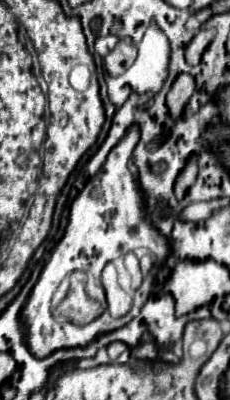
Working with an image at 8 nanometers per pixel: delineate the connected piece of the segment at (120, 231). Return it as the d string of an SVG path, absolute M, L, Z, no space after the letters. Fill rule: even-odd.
M131 126L127 136L109 152L105 164L95 174L95 178L91 178L85 184L85 188L79 192L79 196L71 204L71 214L69 214L69 224L65 228L65 234L57 242L51 260L45 264L37 284L33 286L31 298L27 298L27 306L23 308L23 318L27 318L27 338L29 338L31 352L39 354L39 358L63 346L87 346L91 338L97 338L99 334L119 328L119 320L113 320L109 312L103 312L99 318L95 318L85 326L77 326L73 322L57 322L51 316L51 296L67 274L75 270L85 270L99 278L107 262L113 262L139 248L149 250L153 258L167 258L169 254L167 242L159 238L159 232L153 228L153 224L145 216L143 194L139 190L137 176L131 172L129 160L137 142L139 142L139 130Z

